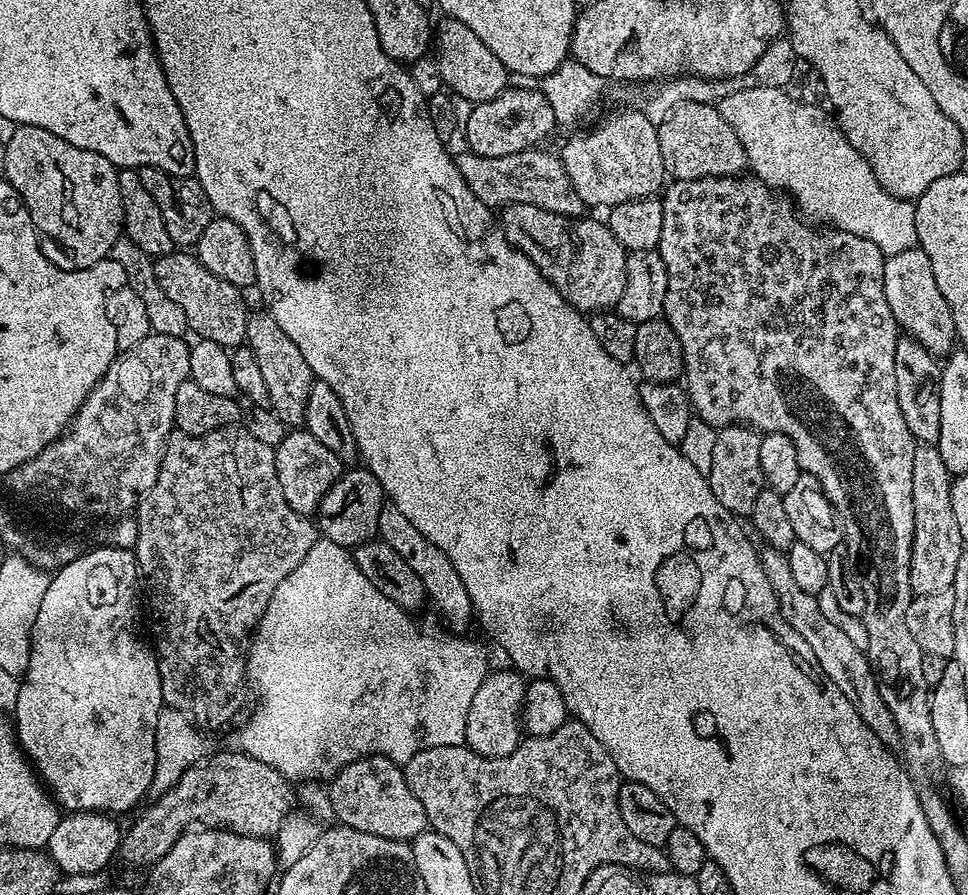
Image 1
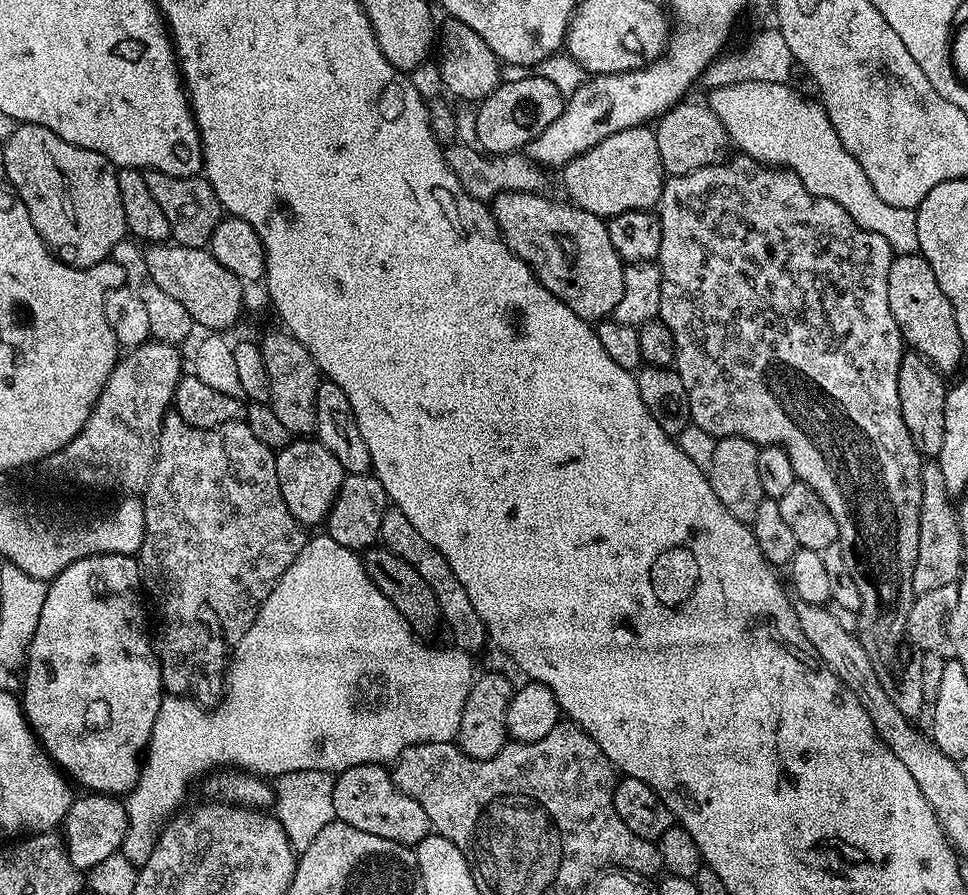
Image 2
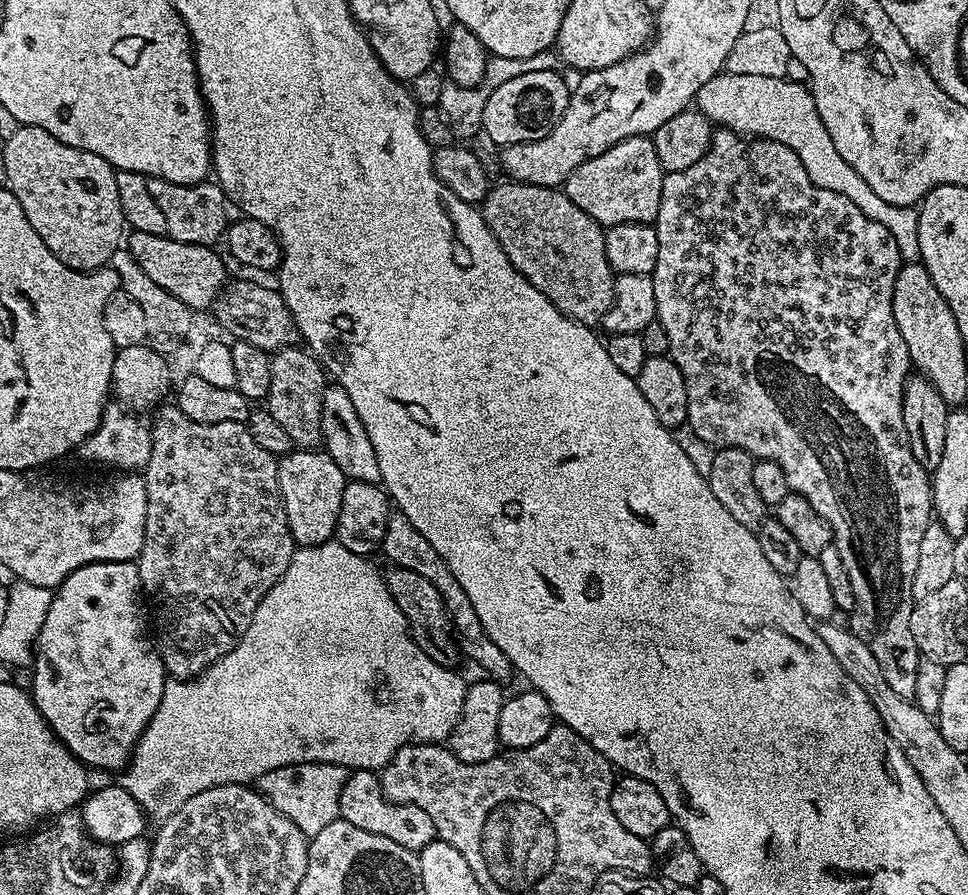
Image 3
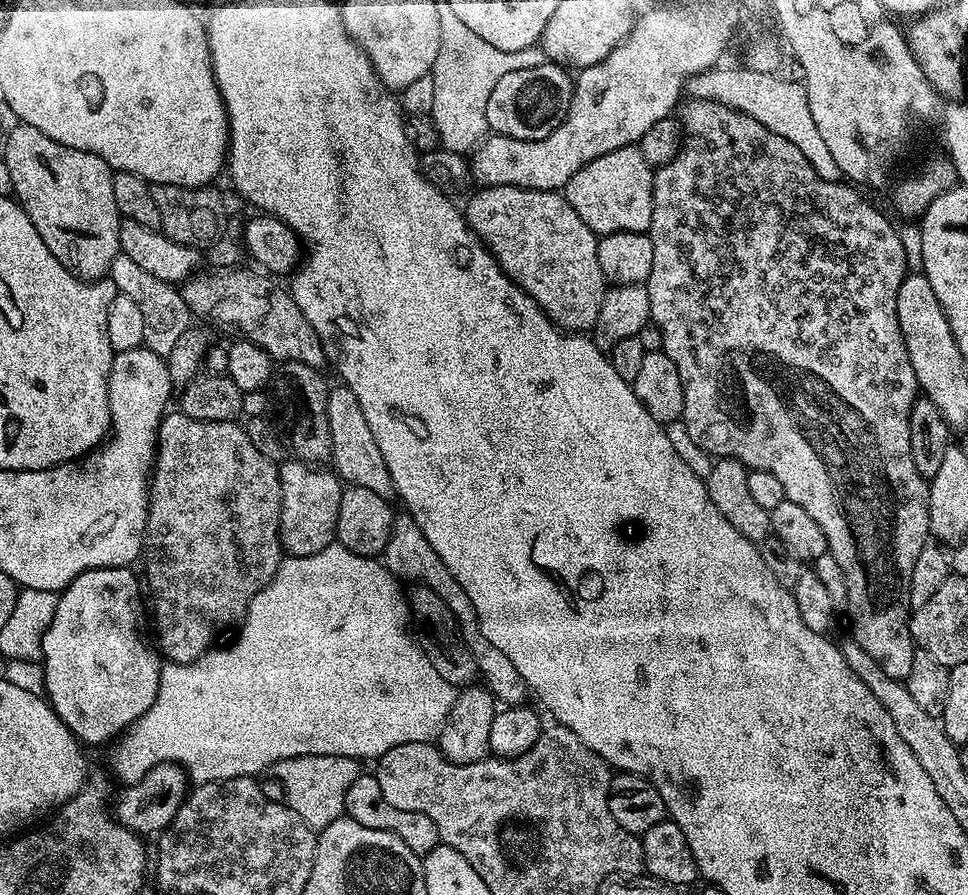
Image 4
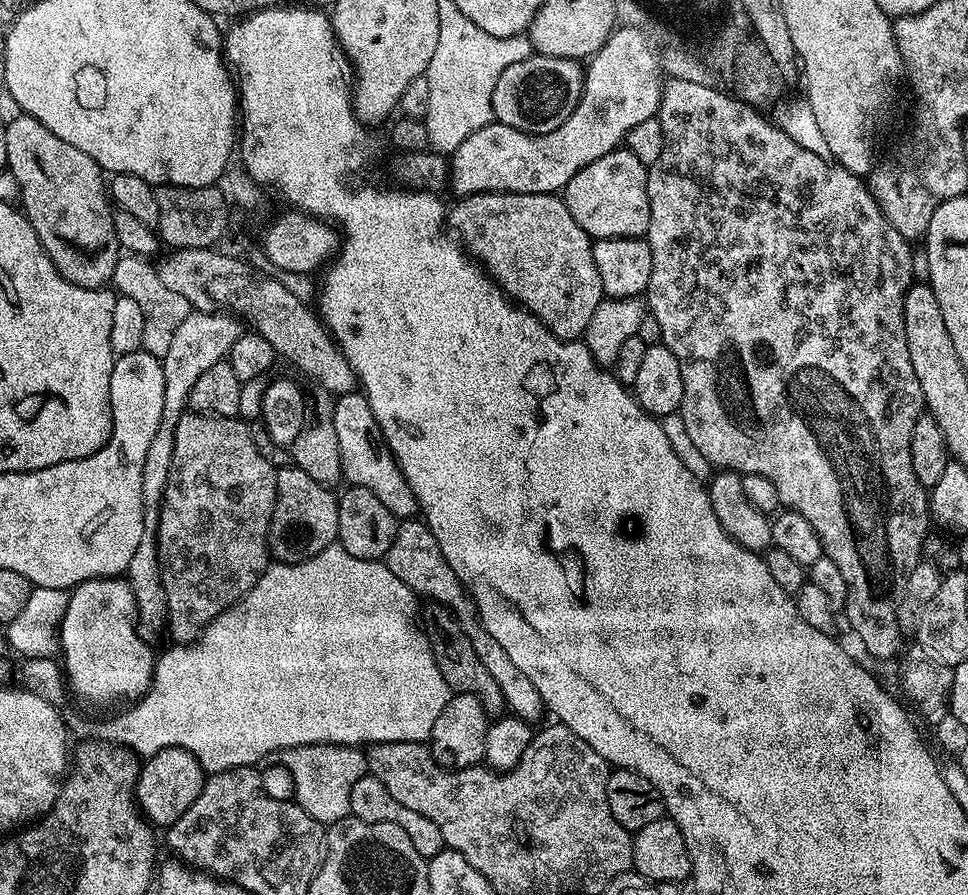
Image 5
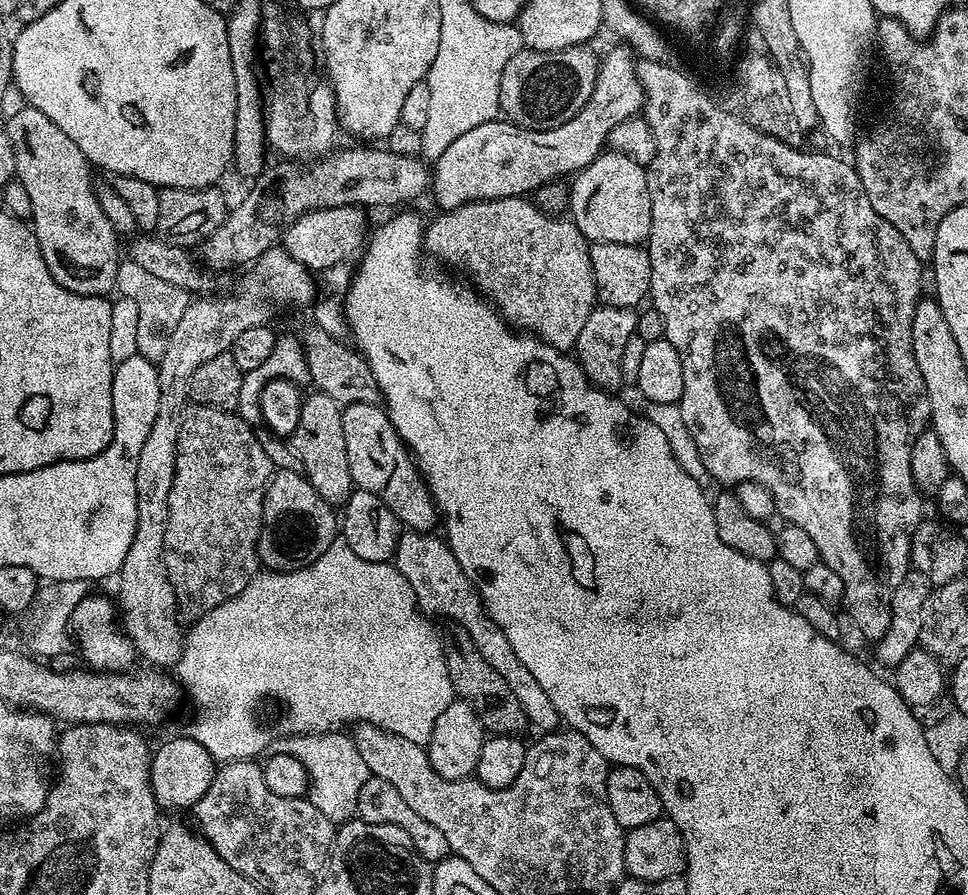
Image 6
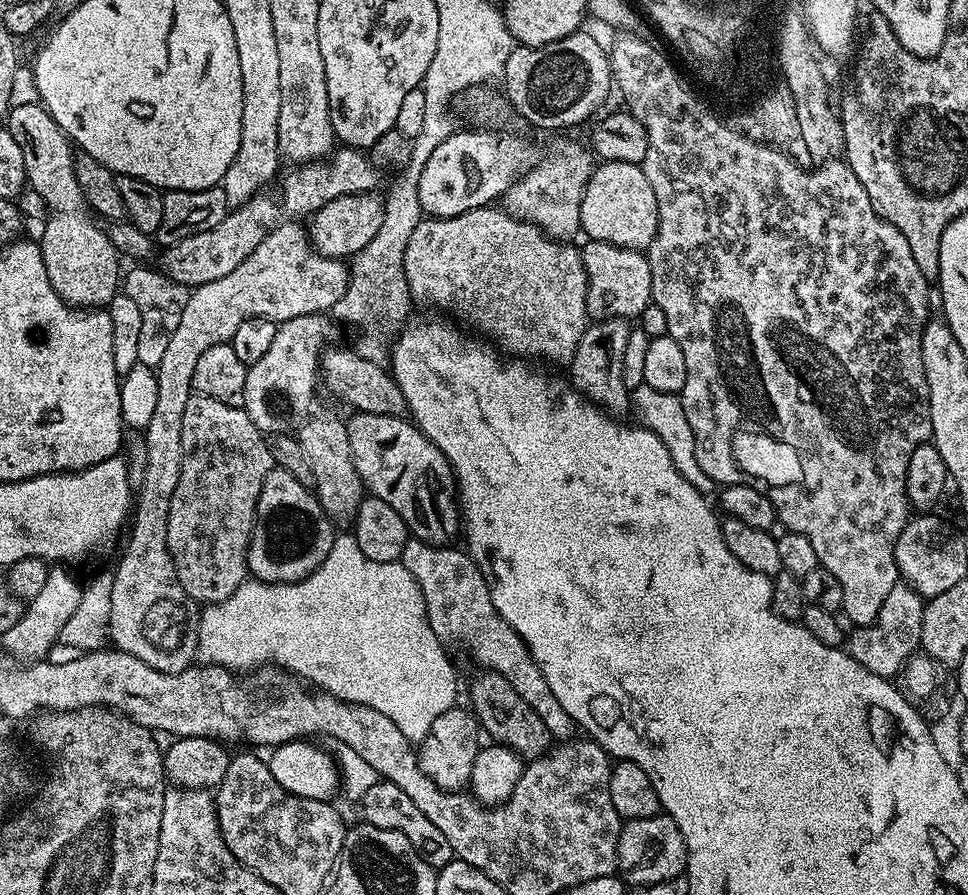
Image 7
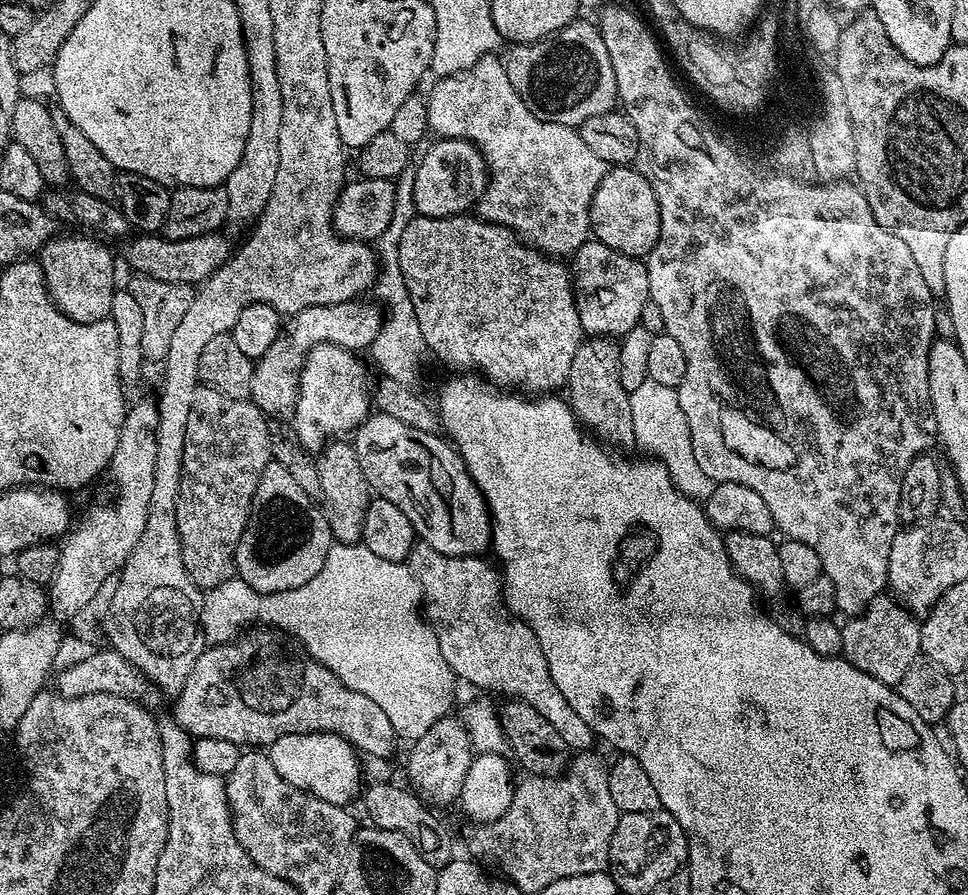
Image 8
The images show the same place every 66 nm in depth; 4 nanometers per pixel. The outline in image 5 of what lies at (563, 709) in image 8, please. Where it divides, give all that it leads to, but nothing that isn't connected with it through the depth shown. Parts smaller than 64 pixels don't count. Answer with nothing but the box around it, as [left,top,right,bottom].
[386,518,545,722]

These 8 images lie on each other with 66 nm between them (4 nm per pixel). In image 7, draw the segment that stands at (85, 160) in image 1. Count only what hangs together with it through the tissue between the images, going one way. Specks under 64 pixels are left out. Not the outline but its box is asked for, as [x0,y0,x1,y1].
[6,103,122,309]

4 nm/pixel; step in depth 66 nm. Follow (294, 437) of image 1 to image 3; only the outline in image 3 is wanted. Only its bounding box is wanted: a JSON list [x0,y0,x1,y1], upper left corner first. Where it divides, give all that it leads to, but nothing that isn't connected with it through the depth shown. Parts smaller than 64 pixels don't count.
[276,450,346,548]

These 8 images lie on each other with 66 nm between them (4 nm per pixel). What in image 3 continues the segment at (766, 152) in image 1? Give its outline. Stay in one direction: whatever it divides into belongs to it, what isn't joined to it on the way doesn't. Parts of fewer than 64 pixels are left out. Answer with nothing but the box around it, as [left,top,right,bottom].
[694,70,920,261]

